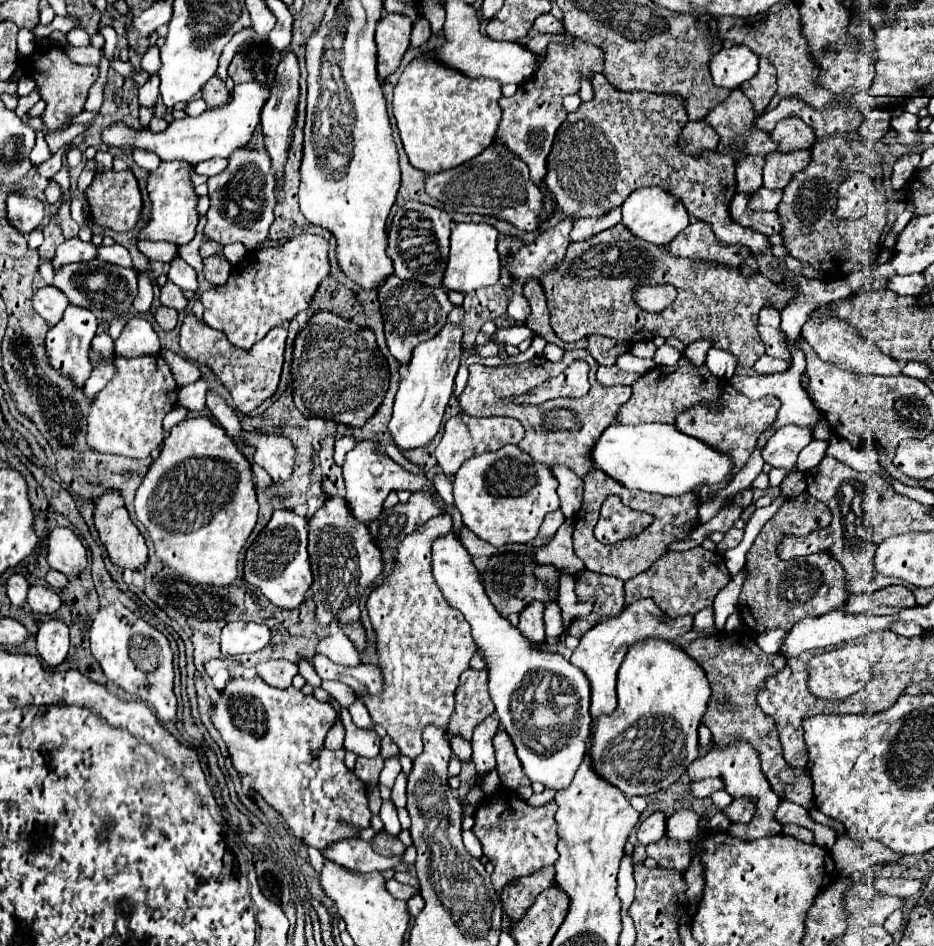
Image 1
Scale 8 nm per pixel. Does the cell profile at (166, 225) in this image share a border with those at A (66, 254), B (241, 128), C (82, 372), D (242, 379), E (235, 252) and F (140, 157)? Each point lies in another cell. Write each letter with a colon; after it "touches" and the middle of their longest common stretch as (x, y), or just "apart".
A: apart
B: touches (178, 160)
C: apart
D: apart
E: apart
F: touches (156, 167)

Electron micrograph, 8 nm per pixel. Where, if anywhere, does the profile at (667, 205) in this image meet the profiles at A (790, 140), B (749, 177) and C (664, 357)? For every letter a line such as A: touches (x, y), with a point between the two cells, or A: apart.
A: apart
B: apart
C: apart

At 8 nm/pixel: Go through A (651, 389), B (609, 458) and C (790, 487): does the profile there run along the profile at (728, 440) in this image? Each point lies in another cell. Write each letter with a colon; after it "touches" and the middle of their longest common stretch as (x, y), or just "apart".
A: touches (702, 402)
B: touches (709, 445)
C: apart

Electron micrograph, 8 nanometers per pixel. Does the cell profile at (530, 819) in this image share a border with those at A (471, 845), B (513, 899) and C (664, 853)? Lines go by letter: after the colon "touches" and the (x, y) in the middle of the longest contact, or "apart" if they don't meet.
A: touches (479, 840)
B: touches (525, 876)
C: apart

